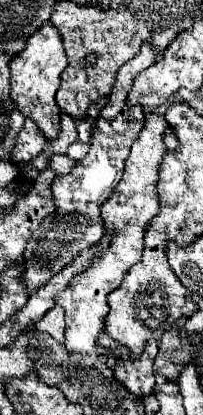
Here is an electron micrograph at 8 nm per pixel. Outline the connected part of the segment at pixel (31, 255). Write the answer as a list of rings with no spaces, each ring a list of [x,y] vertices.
[[[145,43],[135,55],[135,59],[127,61],[117,73],[117,81],[113,85],[113,91],[109,95],[107,107],[101,109],[99,117],[95,119],[93,137],[91,137],[91,149],[89,153],[77,161],[71,173],[55,177],[51,183],[53,199],[55,199],[55,211],[45,217],[39,225],[39,229],[31,235],[27,249],[25,249],[25,269],[23,269],[23,287],[33,293],[39,287],[43,287],[55,273],[59,273],[67,263],[71,263],[75,257],[79,257],[83,251],[91,249],[99,239],[103,237],[103,219],[101,219],[101,203],[107,201],[113,193],[113,187],[119,183],[125,159],[129,155],[131,145],[139,139],[139,131],[143,129],[143,107],[127,107],[125,99],[127,93],[135,81],[135,75],[147,69],[151,63],[155,63],[155,53]]]

